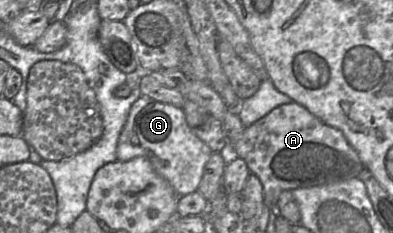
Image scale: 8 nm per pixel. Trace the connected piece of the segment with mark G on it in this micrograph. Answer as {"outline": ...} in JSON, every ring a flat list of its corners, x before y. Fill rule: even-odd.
{"outline":[[141,95,131,106,117,144,117,159,147,157,157,174,167,180,179,196,196,192,212,149,189,127,181,107]]}

